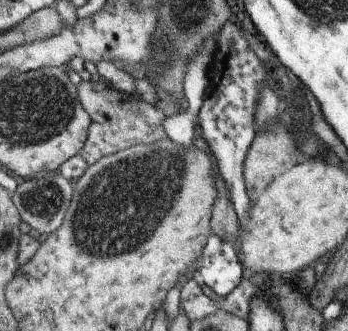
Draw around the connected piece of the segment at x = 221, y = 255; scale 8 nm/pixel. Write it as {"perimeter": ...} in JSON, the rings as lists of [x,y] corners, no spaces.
{"perimeter":[[[211,233],[200,255],[197,276],[201,283],[226,296],[241,283],[243,270],[233,245]]]}

